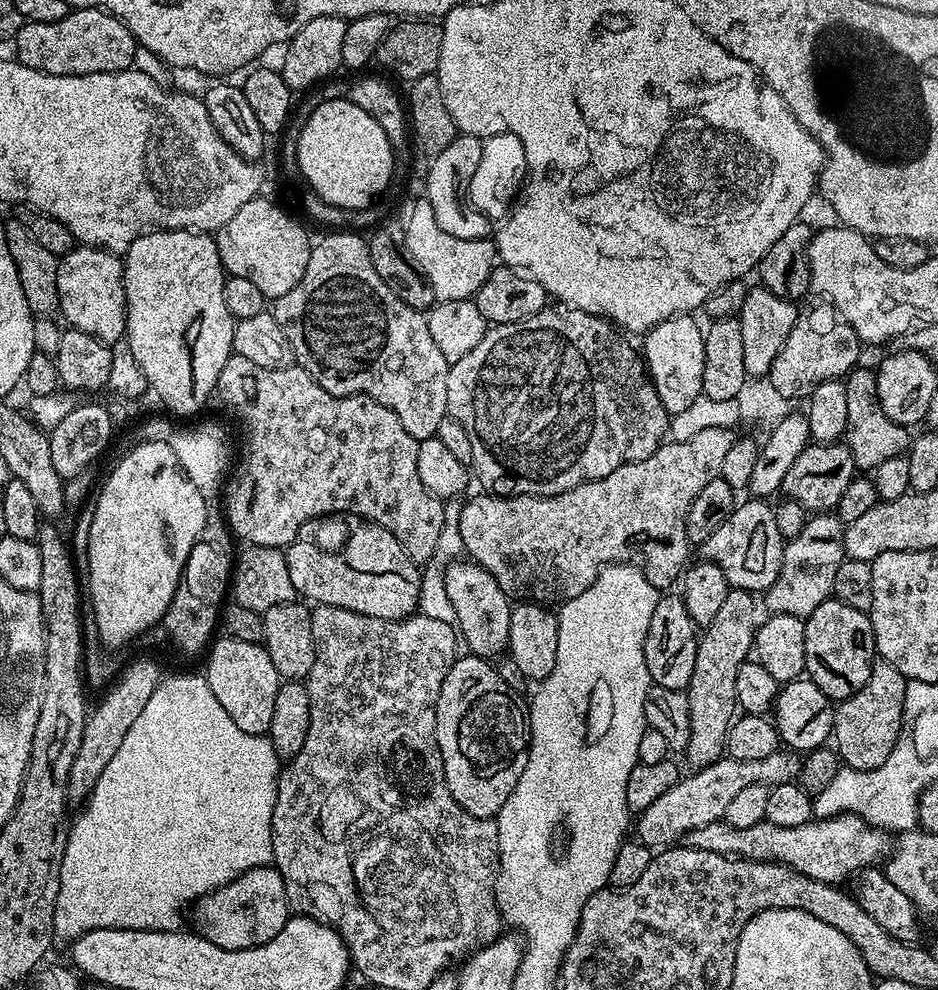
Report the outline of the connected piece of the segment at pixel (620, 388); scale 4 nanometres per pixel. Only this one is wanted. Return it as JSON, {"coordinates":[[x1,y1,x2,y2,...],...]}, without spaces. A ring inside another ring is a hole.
{"coordinates":[[546,306,538,314,526,318,522,322,497,324,489,327,488,333,466,354,466,358,458,358,448,369,446,378,446,402,448,416,462,422,466,434,470,434,470,450,472,451,471,467,474,476,480,479,481,489,490,490,493,496,553,496,579,484,591,480,601,480,610,474,610,470,618,470,618,466,638,462,642,458,650,458,654,450,665,443,669,431,669,415,658,398,658,390,652,385,652,377,646,371,643,355,636,352,623,340,625,337,603,316,591,316,588,312,561,310,556,306]]}

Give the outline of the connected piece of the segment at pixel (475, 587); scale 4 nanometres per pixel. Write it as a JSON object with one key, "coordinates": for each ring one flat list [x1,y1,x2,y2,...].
{"coordinates":[[460,558,449,564,452,565,444,568,446,598,450,598,450,606,454,606,455,627,463,647,465,644,468,647,465,649,473,656,499,657,508,646,510,614,513,610,510,598,482,565,468,558]]}

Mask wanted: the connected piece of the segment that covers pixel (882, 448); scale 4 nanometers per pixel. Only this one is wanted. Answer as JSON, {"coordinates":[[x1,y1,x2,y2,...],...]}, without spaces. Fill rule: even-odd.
{"coordinates":[[864,367,853,368,846,377,848,385,846,390,846,422,848,429,844,431,843,439,847,443,850,454,854,454,857,469,875,470,878,466,882,466,882,462,907,453,910,432,905,425,886,418,886,410,882,410,882,402,878,402,875,371,871,367,869,369]]}

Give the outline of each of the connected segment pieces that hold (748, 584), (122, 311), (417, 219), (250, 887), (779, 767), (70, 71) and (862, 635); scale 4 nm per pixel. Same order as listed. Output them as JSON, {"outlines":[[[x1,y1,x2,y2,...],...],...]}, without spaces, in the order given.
{"outlines":[[[748,498,745,504,744,501,737,503,710,538,699,545,698,552,703,559,722,566,729,588,763,594,782,570,785,543,782,534,778,534,778,522,774,522,773,505,760,498]],[[73,247,71,252,62,257,58,266,58,298,59,315,65,316,69,320,67,323,79,332,103,340,109,346,117,343,125,335,128,315,124,297,124,262,117,253,108,252,104,248]],[[420,198,409,210,408,220,403,221,403,226,404,251,430,290,434,290,437,301,473,299,482,282,486,282,492,269,497,267,496,246,491,239,471,240,446,234,434,219,434,206,430,206,427,198]],[[274,866,246,870,228,884,200,897,191,912,198,935,214,942,214,946,222,946,222,950,246,950,270,942,290,915,284,880]],[[781,750,774,754,769,754,766,758,754,758,754,762,745,760,733,760,731,758,721,758,714,761,710,766,693,771,693,776,685,775,673,788,666,790,658,802,654,802,645,810,639,813,637,822,634,824,634,832,638,835,639,843,649,846,672,846,677,842,683,841,685,834,695,828,710,826,710,822,723,820,726,814,726,806,730,806,732,799,746,786,755,784,791,784,799,777,801,757,791,750]],[[77,8,58,22,25,22,14,41,15,59,39,72,55,76,81,76,124,72,133,67,138,43,123,20,102,8]],[[830,598,818,606,804,620,806,630,806,666,807,679,822,690,829,700,839,702,849,700,862,686,866,686,866,678,870,678,873,660,877,659,874,642,874,626,869,613,854,610,854,606,846,606,846,602]]]}

